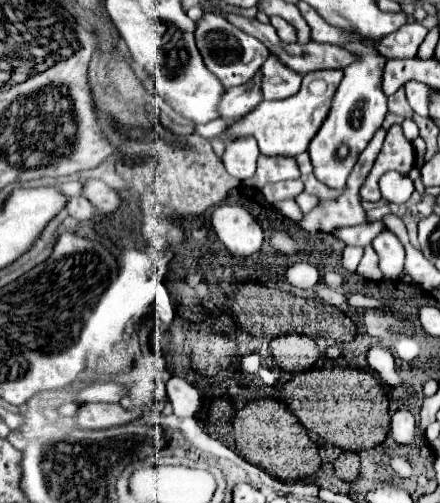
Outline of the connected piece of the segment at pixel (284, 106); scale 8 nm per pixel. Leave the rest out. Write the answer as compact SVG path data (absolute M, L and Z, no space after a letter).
M310 72L302 78L302 88L298 94L278 100L278 102L262 102L254 112L240 118L234 126L228 128L228 136L254 136L258 148L266 156L298 156L302 154L310 140L316 136L320 126L324 124L336 88L342 80L342 72Z

